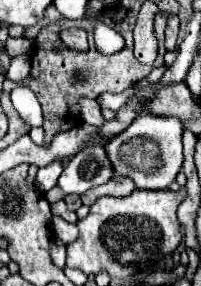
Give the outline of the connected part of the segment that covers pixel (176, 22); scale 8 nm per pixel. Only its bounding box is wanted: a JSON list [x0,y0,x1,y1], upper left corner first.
[166,16,180,52]

